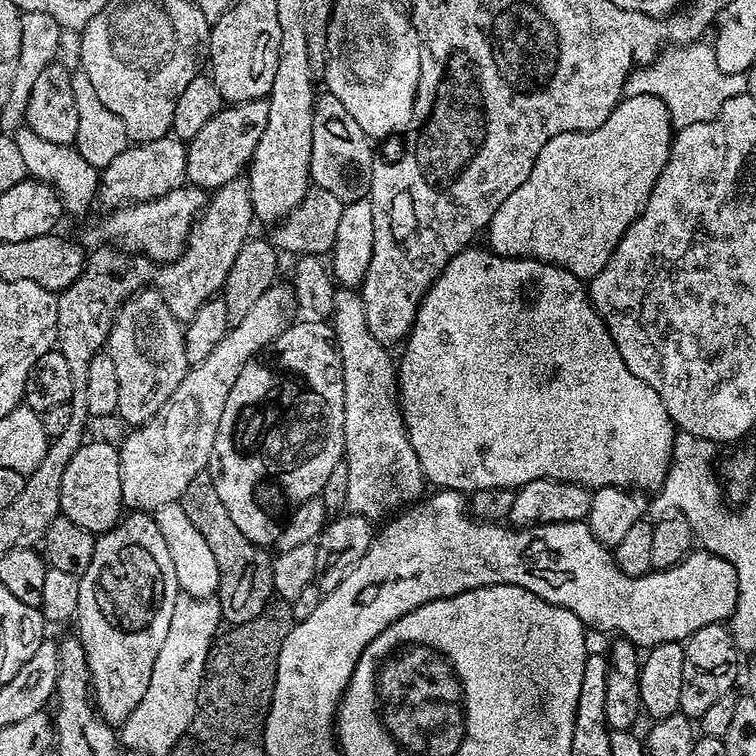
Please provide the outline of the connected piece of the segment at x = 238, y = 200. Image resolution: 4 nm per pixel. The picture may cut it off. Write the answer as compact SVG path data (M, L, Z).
M235 179L215 189L193 223L183 252L175 260L165 263L154 277L155 287L164 295L166 306L170 306L170 310L181 322L192 320L194 314L202 310L204 303L223 289L230 274L230 266L234 266L234 258L238 258L238 250L242 250L250 238L251 232L248 231L252 224L252 194L247 179Z

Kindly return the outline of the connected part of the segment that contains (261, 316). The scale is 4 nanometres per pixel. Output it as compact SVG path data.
M277 282L268 288L254 302L246 318L229 327L226 338L218 342L206 362L189 367L162 410L146 423L133 427L124 444L119 445L122 498L129 509L152 514L158 506L177 503L186 486L207 469L212 461L216 431L222 422L222 410L226 410L226 398L230 398L238 374L274 343L293 319L294 292L284 284Z

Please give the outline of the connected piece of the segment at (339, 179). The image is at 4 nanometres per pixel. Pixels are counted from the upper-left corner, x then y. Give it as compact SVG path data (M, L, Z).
M317 95L310 162L310 180L315 187L330 190L330 194L345 202L365 199L372 187L372 147L373 141L354 119L354 114L350 114L350 110L346 110L336 96Z

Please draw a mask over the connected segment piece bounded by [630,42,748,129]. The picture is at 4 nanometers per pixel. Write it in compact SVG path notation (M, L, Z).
M692 42L687 46L665 47L651 63L633 71L630 77L631 87L636 87L633 89L646 91L666 102L673 125L677 129L690 126L694 122L712 120L727 100L743 96L748 90L747 75L740 70L723 72L720 69L720 60L716 57L717 49L711 43L704 43Z

